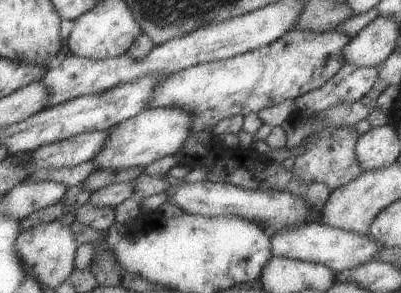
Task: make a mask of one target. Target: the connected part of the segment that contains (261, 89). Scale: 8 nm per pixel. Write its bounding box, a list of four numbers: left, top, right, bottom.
[147,30,350,132]

